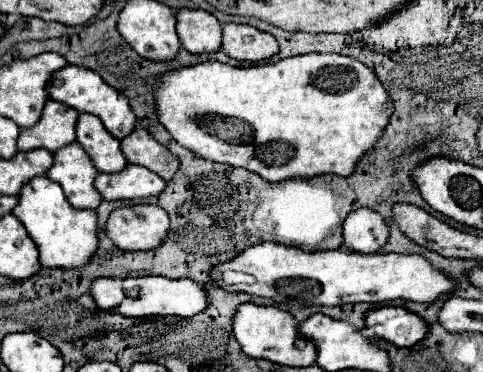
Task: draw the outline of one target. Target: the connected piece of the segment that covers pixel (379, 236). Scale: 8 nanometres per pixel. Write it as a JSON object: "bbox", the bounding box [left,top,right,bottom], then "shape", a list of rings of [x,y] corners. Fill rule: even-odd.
{"bbox":[342,208,388,254],"shape":[[[358,208],[346,216],[342,224],[342,238],[348,250],[372,254],[384,246],[388,238],[388,226],[378,212],[370,208]]]}

